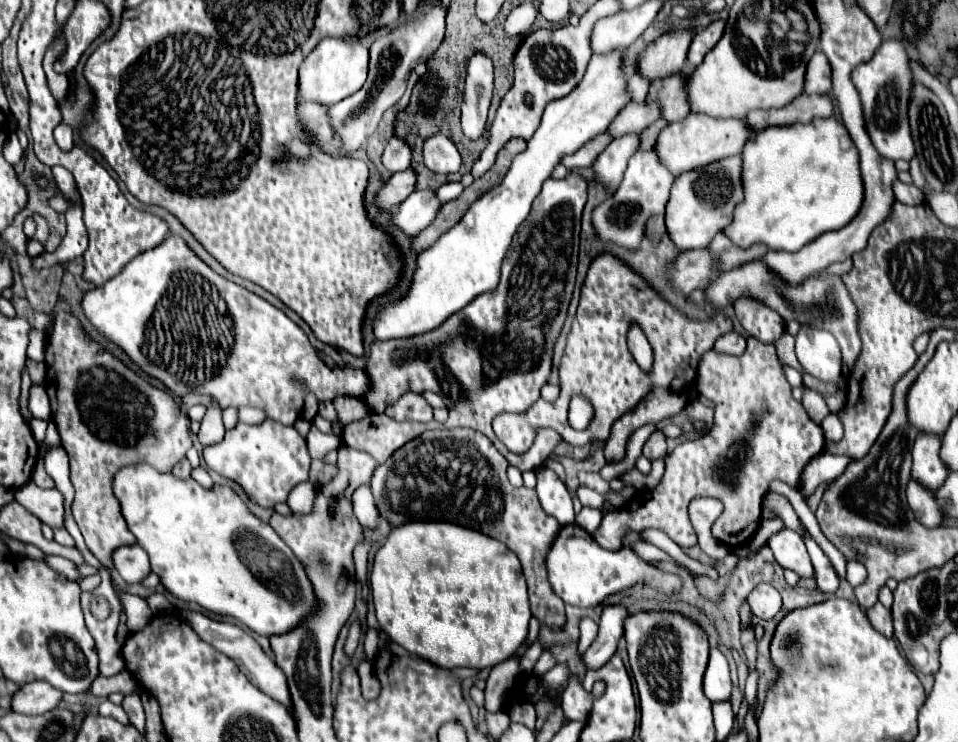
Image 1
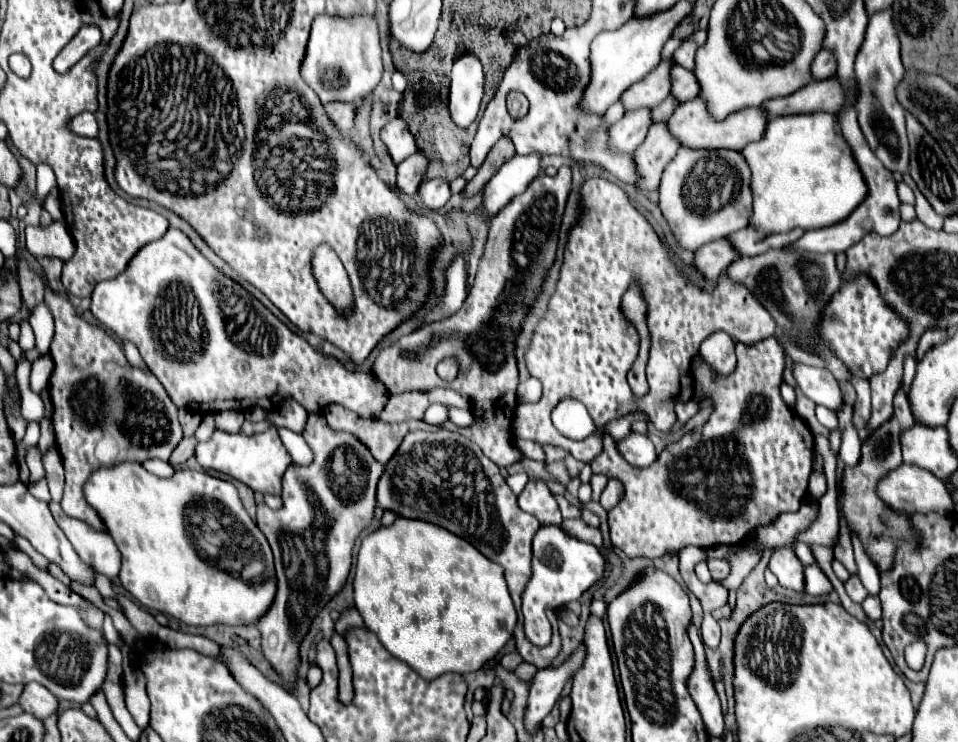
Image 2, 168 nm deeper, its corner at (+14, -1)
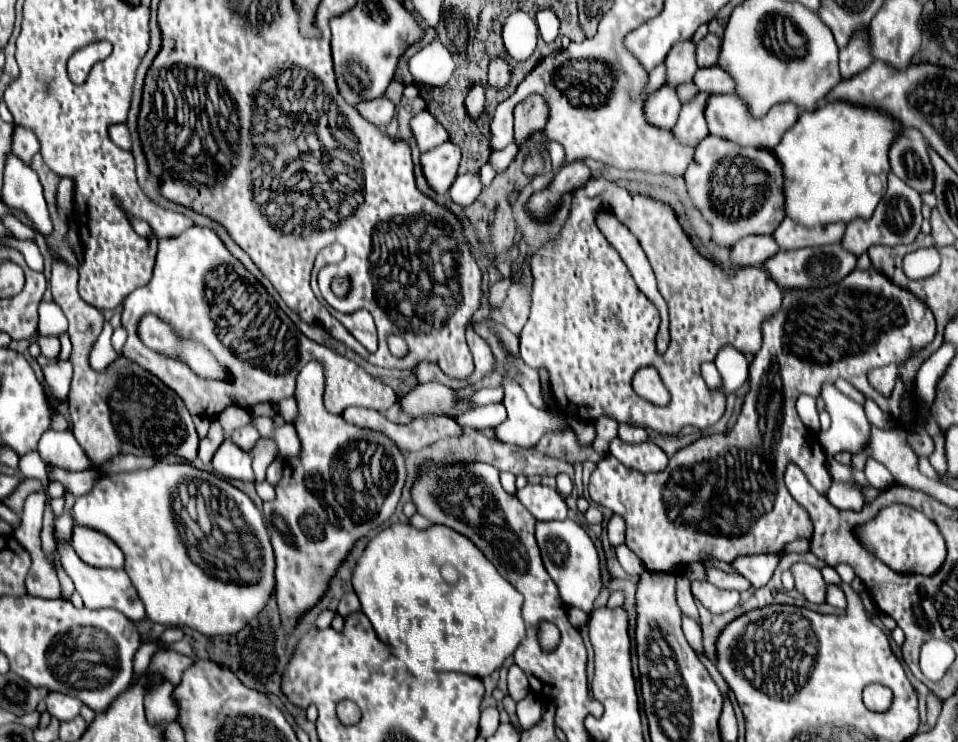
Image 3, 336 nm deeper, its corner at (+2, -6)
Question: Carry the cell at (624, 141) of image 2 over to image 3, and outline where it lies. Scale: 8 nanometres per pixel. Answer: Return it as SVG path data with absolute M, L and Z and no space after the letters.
M664 84L656 92L652 92L646 100L646 118L658 126L658 128L672 128L678 120L678 112L682 108L682 102L676 94L674 86Z

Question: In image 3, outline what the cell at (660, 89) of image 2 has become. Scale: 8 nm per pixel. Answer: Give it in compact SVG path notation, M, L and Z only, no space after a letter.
M692 40L676 42L668 52L668 84L678 86L690 82L698 70L696 66L696 44Z

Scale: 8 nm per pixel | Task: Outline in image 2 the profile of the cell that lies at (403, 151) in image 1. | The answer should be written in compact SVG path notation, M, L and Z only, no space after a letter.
M396 117L392 119L380 133L380 139L384 141L392 161L398 165L400 161L404 161L406 157L410 157L412 153L416 153L416 141L412 137L412 133L406 129L406 123Z

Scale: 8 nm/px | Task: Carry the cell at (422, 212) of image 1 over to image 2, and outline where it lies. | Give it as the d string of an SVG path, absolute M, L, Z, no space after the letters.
M432 179L432 181L422 181L418 189L418 207L424 211L436 211L446 205L450 199L450 187L448 181L444 179Z

